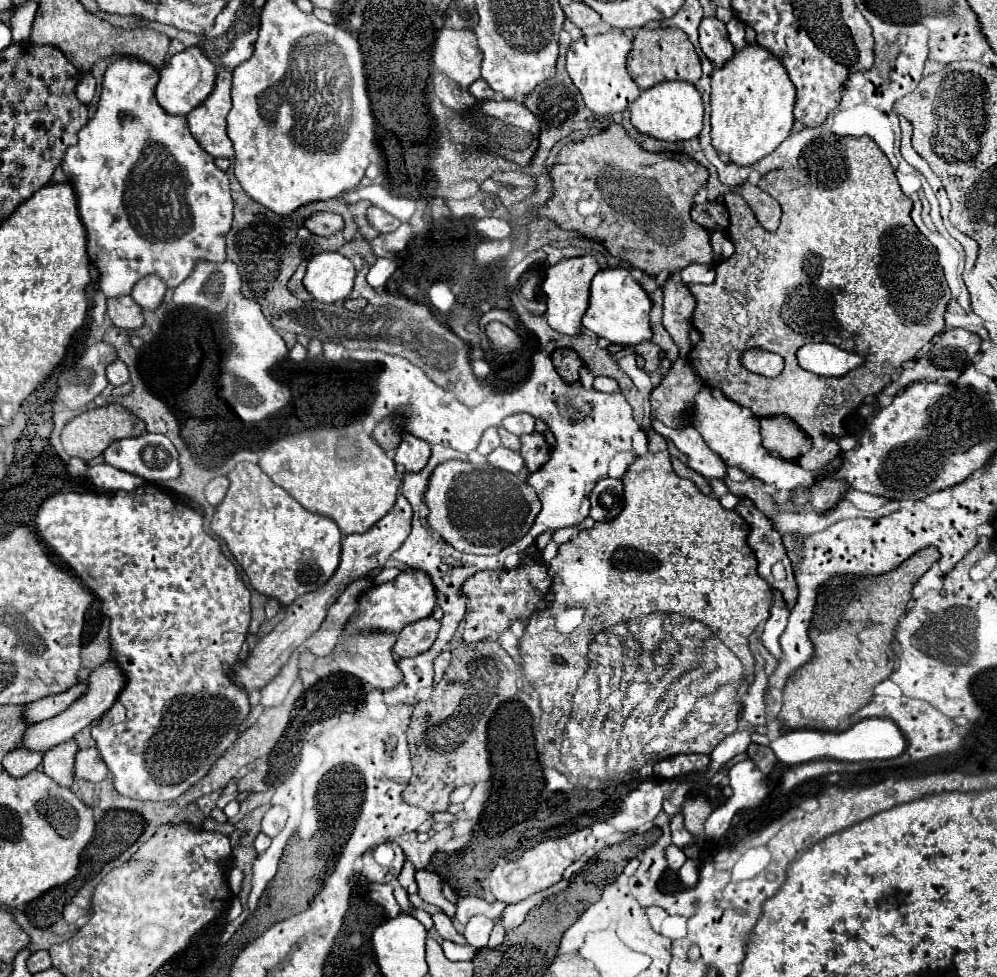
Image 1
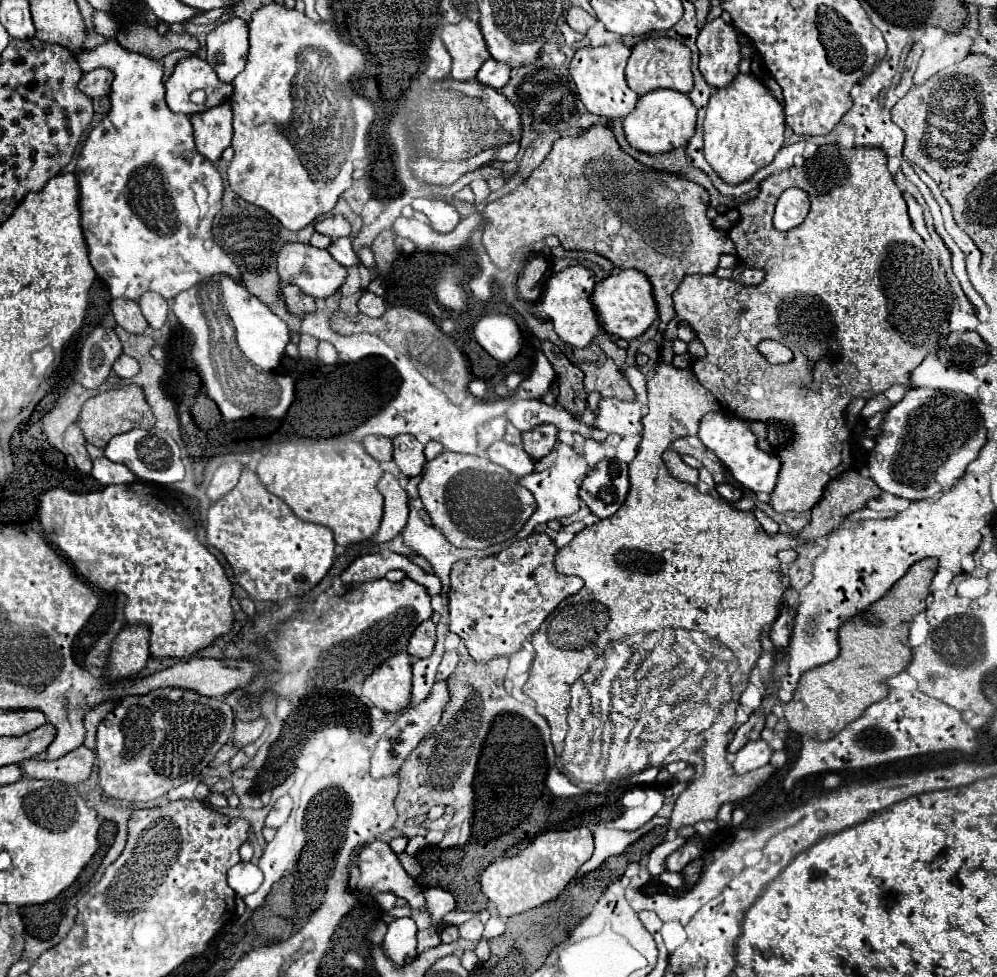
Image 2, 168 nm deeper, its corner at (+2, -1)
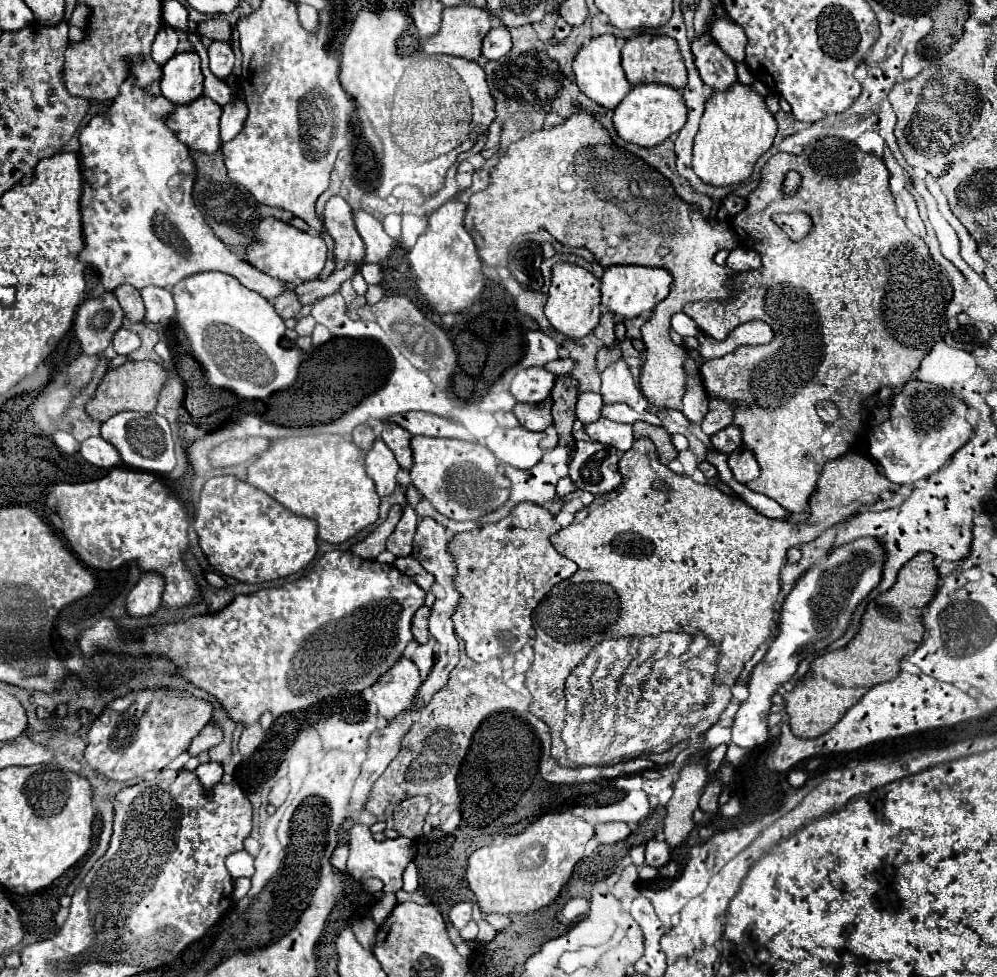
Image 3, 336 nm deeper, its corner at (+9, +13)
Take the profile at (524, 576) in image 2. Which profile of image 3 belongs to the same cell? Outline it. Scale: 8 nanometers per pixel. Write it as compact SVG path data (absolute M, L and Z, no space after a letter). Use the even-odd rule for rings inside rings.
M519 502L507 518L499 522L489 522L481 526L477 532L461 532L449 544L457 560L457 578L455 584L461 592L461 602L455 610L455 632L465 642L465 654L473 662L485 662L489 658L501 658L505 654L519 652L533 630L531 612L539 604L539 600L561 580L567 580L577 572L577 564L565 556L561 556L549 542L549 538L561 526L555 522L553 514L539 504Z

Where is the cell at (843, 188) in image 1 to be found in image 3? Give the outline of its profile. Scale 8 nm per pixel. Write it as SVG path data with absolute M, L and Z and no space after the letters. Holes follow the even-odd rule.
M825 138L825 140L819 140L811 146L805 148L803 154L799 156L793 156L793 154L775 154L761 170L761 182L757 186L757 190L747 198L747 208L745 212L737 214L735 220L733 220L733 228L739 236L739 244L743 248L751 248L751 250L757 250L761 256L763 256L763 266L753 270L753 272L741 272L737 278L735 278L735 286L737 290L737 296L731 298L729 302L691 302L685 306L685 314L691 316L697 326L707 334L707 336L713 336L715 340L725 340L729 336L729 332L741 324L741 322L749 322L749 320L765 320L771 328L773 328L773 342L769 344L761 344L761 346L741 346L737 348L733 354L725 354L721 358L715 358L715 360L707 360L701 364L701 376L703 376L703 384L705 384L705 390L707 390L707 396L713 398L713 400L725 400L733 406L733 426L737 426L741 432L743 432L743 446L749 446L749 450L753 452L755 460L759 462L759 468L761 468L761 474L751 480L747 484L749 490L753 492L761 492L769 498L773 498L775 502L779 502L785 510L789 512L803 512L807 506L809 506L809 496L813 494L815 490L815 484L821 476L821 470L823 470L823 464L827 460L833 460L833 458L839 458L843 456L851 446L853 442L857 440L855 438L855 432L859 432L859 428L863 426L863 422L869 418L869 412L867 408L863 406L863 400L867 400L869 396L877 394L883 386L905 386L905 382L913 380L915 378L915 372L921 364L921 360L931 352L931 348L941 340L941 330L943 330L943 324L945 324L945 312L947 312L947 306L951 302L951 284L949 280L945 278L945 274L941 272L941 266L929 256L929 250L925 246L925 242L917 236L917 234L911 234L903 222L903 218L897 214L897 208L895 208L895 198L889 190L889 170L885 168L883 160L873 156L873 154L865 154L861 152L855 144L847 142L847 140L837 140L837 138ZM789 170L797 170L801 174L801 186L795 194L783 194L781 186L783 186L783 180L785 180L785 174ZM793 210L803 210L803 212L809 212L811 218L813 218L813 230L811 234L801 240L801 242L793 242L777 224L773 224L773 214L777 212L793 212ZM821 400L833 400L843 416L843 422L837 422L837 424L825 424L821 422L821 418L817 416L817 410L815 410L815 404L821 402Z

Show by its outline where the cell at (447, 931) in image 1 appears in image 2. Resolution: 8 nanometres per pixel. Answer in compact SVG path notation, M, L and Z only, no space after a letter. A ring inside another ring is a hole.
M376 840L364 846L360 852L358 868L360 868L360 880L358 880L360 892L376 894L390 890L396 896L408 900L412 908L426 908L422 888L416 884L414 878L406 874L390 844Z

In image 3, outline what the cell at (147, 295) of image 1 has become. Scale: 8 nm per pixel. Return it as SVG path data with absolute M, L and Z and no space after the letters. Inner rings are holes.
M147 286L141 290L147 314L145 314L145 322L163 322L169 320L175 314L175 302L173 302L173 294L165 288L155 288L155 286Z

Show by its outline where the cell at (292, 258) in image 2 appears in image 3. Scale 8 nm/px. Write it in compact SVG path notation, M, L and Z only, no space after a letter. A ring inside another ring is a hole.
M267 216L259 222L259 226L253 234L253 242L245 250L245 260L247 260L247 264L255 266L257 270L261 270L273 278L279 278L289 284L299 284L299 282L315 280L321 274L325 260L327 260L327 246L319 234L297 230L295 226L291 226L287 222Z

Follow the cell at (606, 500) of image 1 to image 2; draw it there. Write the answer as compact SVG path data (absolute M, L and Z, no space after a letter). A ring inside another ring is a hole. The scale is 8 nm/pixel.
M602 460L596 464L594 472L584 478L580 486L580 498L588 504L592 514L604 520L614 516L624 504L628 486L628 464L618 460Z

